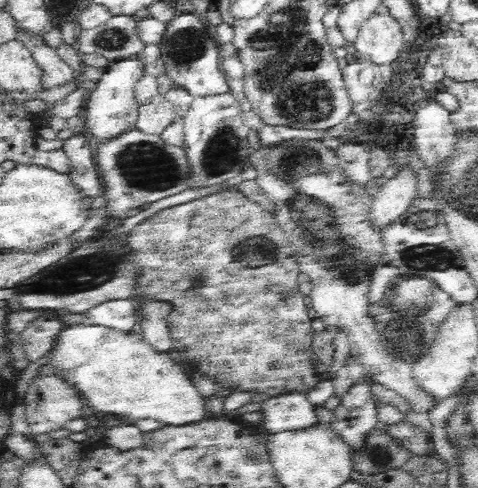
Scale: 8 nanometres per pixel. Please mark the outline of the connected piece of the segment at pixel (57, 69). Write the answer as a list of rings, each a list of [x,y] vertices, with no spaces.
[[[17,31],[16,39],[26,44],[27,49],[34,56],[34,60],[45,70],[43,83],[45,87],[56,87],[69,81],[77,80],[77,71],[65,63],[57,52],[50,46],[41,43],[35,37],[27,37],[25,33]]]

